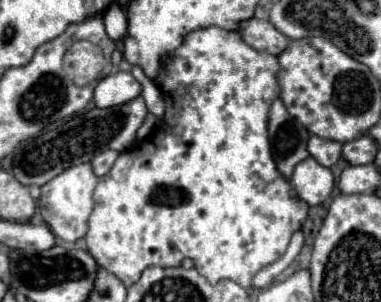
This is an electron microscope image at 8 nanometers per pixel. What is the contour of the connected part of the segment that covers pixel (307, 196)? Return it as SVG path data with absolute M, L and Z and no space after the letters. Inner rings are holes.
M313 157L297 163L291 177L291 185L295 187L297 195L309 205L323 203L333 191L333 183L333 173L327 167L319 165Z

